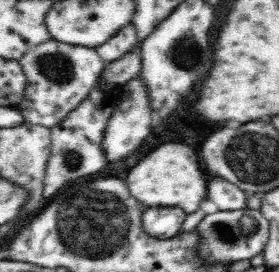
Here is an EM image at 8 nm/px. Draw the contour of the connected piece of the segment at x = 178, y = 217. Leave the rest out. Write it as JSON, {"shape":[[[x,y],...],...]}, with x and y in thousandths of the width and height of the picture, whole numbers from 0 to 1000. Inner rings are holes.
{"shape":[[[538,761],[513,776],[513,846],[559,875],[613,875],[638,860],[670,779],[642,761]]]}

